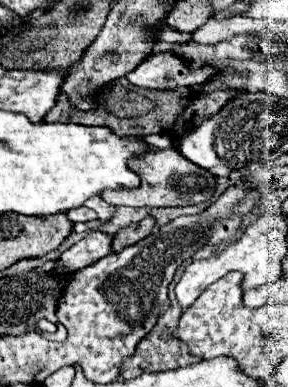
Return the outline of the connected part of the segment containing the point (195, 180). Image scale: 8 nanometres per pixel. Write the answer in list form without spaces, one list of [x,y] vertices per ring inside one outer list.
[[[150,150],[142,156],[134,156],[130,160],[130,168],[138,172],[140,186],[136,190],[106,190],[102,192],[102,200],[112,206],[132,206],[132,208],[154,208],[154,206],[190,206],[200,204],[212,198],[214,192],[214,176],[208,170],[186,160],[178,150]]]

